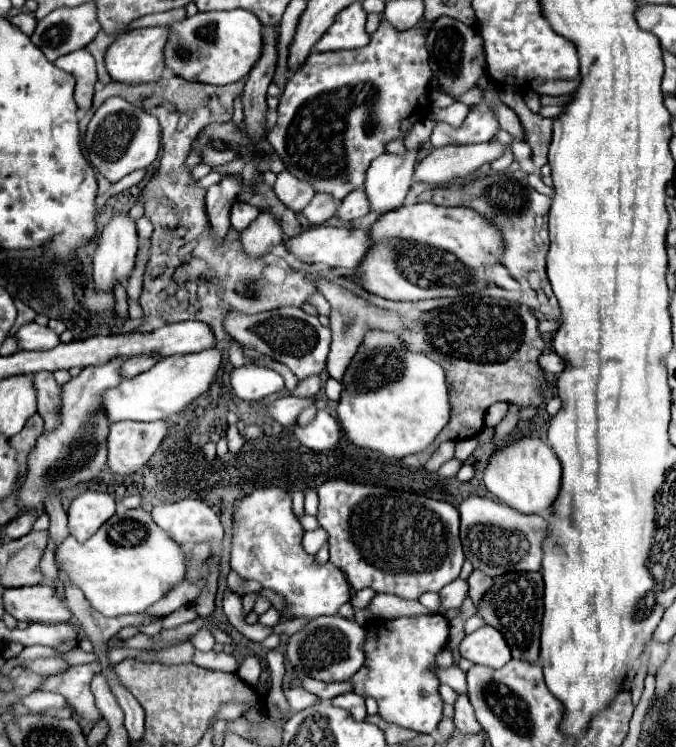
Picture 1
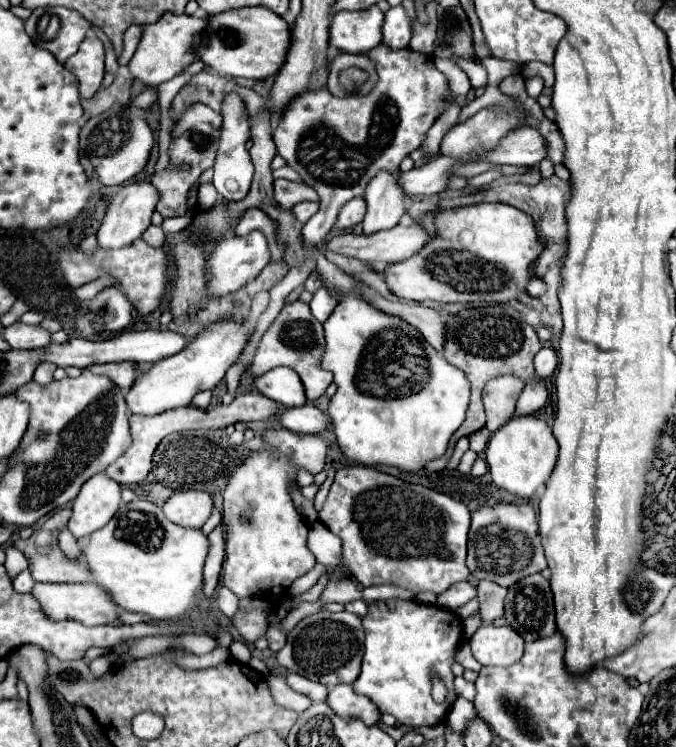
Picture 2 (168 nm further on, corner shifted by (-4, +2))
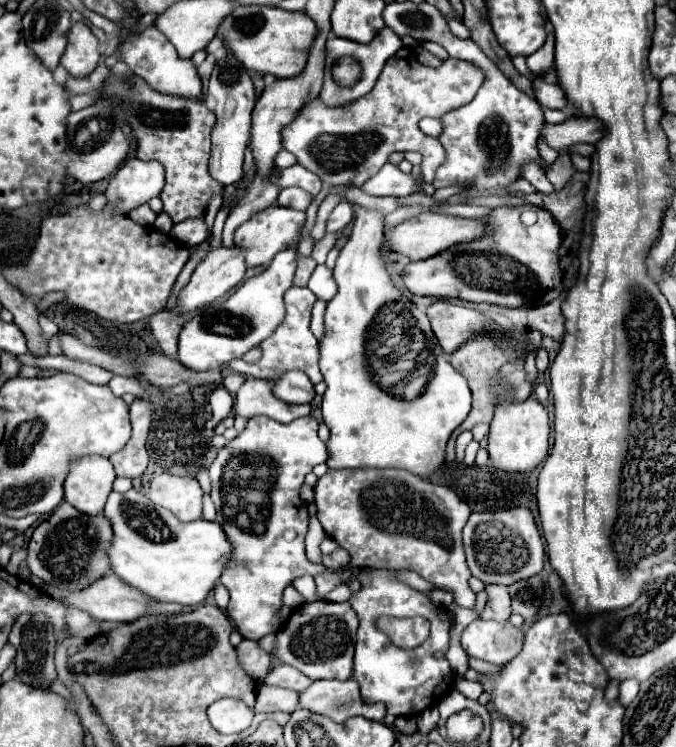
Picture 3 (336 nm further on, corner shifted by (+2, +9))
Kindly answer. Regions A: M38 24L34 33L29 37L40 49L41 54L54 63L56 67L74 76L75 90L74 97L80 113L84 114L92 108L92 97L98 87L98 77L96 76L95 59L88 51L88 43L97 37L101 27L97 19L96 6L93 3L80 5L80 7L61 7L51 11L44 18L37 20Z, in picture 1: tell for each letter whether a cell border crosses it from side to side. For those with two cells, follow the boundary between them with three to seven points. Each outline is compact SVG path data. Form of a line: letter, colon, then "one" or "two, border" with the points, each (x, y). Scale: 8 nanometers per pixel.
A: two, border (86, 47), (83, 46), (67, 52), (54, 63)

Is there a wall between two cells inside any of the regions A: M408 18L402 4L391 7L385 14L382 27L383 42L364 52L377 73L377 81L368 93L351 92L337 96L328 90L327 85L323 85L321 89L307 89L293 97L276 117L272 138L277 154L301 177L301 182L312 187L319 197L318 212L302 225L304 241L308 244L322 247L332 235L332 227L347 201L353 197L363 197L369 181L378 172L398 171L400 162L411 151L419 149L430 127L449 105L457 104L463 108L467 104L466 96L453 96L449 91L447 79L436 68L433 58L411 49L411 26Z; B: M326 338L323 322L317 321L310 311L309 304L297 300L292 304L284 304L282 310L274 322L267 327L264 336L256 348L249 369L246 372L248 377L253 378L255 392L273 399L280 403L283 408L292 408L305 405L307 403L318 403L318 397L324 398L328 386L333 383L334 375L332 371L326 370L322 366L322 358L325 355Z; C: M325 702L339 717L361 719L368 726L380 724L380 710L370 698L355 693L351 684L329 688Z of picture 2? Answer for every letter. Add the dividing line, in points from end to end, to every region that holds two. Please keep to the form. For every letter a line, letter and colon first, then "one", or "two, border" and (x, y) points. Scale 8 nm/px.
A: two, border (383, 42), (395, 49), (408, 46)
B: two, border (252, 377), (274, 366), (289, 366), (299, 376), (308, 402)
C: one

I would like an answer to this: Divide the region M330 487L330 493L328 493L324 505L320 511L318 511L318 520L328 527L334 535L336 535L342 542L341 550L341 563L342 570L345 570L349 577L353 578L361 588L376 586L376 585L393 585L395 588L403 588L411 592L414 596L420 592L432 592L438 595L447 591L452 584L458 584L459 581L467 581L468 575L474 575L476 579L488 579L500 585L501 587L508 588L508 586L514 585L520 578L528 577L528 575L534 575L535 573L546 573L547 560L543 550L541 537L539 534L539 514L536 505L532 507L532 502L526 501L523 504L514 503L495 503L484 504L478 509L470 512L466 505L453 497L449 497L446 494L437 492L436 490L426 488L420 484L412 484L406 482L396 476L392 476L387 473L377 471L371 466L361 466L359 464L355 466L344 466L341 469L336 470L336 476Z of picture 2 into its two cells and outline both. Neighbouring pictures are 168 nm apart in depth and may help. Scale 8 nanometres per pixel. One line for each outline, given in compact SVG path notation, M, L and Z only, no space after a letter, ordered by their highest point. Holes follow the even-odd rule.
M359 464L336 470L333 482L324 505L317 513L318 520L341 539L342 570L361 588L393 585L414 596L420 592L438 595L444 594L452 584L467 581L470 575L466 559L471 512L462 501Z
M530 501L523 504L484 504L471 512L466 559L471 575L478 580L488 579L508 588L520 578L548 571L539 534L538 509L532 504Z

